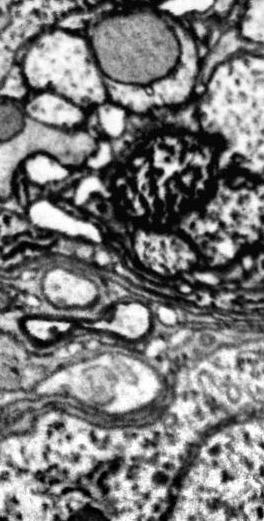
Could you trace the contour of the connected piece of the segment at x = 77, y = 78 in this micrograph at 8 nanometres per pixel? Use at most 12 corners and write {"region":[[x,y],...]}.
{"region":[[44,30],[22,58],[30,90],[92,110],[108,100],[88,40]]}

